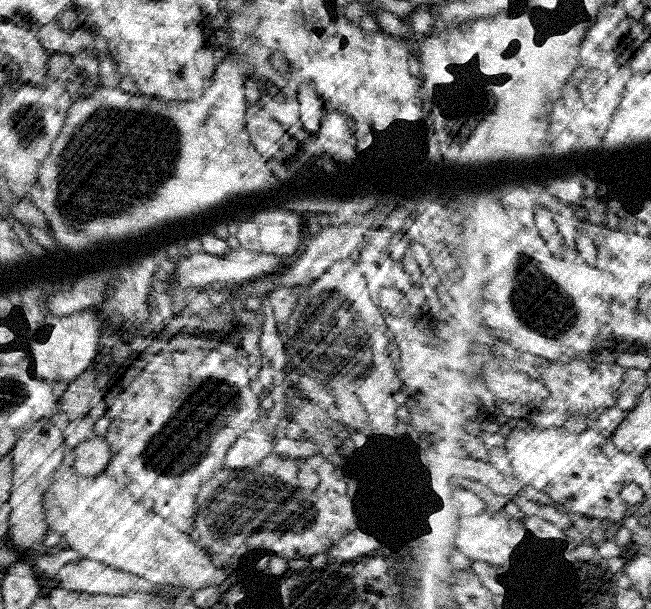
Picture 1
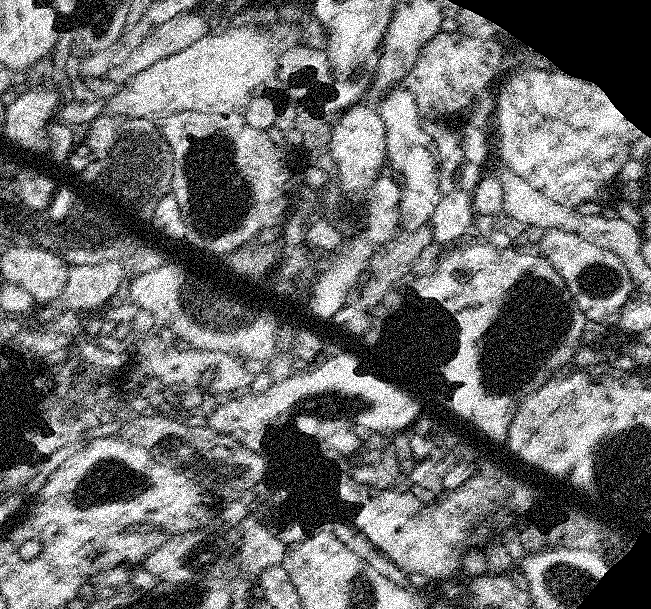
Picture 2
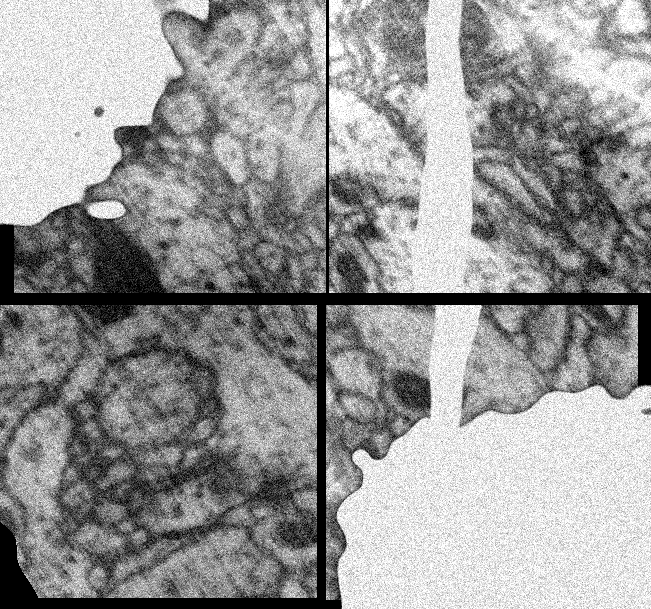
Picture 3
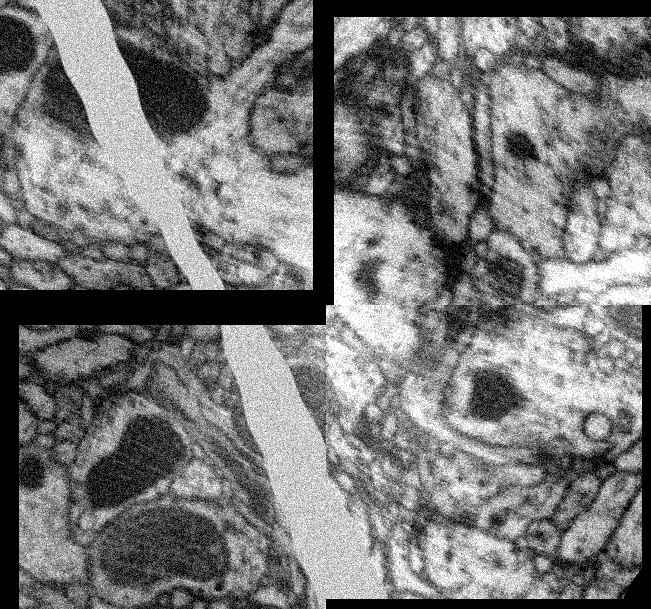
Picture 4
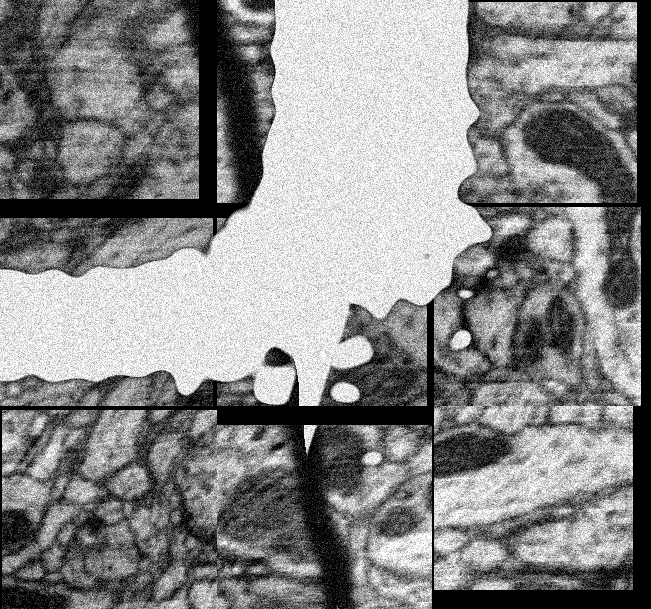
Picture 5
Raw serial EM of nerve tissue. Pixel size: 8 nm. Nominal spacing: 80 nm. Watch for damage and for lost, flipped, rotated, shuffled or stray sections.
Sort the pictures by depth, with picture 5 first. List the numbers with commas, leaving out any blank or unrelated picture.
5, 3, 4, 2, 1

